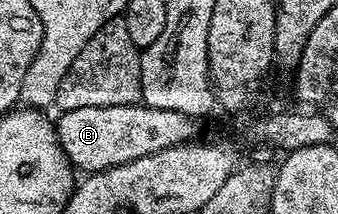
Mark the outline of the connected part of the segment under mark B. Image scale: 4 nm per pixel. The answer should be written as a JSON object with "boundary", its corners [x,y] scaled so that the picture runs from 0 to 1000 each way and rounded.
{"boundary":[[[408,486],[402,495],[328,495],[328,500],[246,500],[246,505],[210,505],[207,514],[189,519],[178,537],[180,556],[166,556],[163,584],[169,593],[169,650],[175,673],[186,692],[186,710],[204,738],[204,762],[240,804],[260,804],[263,813],[287,813],[299,794],[317,785],[340,785],[352,766],[376,766],[379,757],[396,757],[411,748],[423,729],[447,729],[459,710],[482,710],[482,692],[518,692],[521,682],[541,682],[574,659],[571,645],[583,626],[583,589],[589,589],[586,556],[553,542],[541,523],[494,523],[494,505],[447,505],[426,486]]]}

